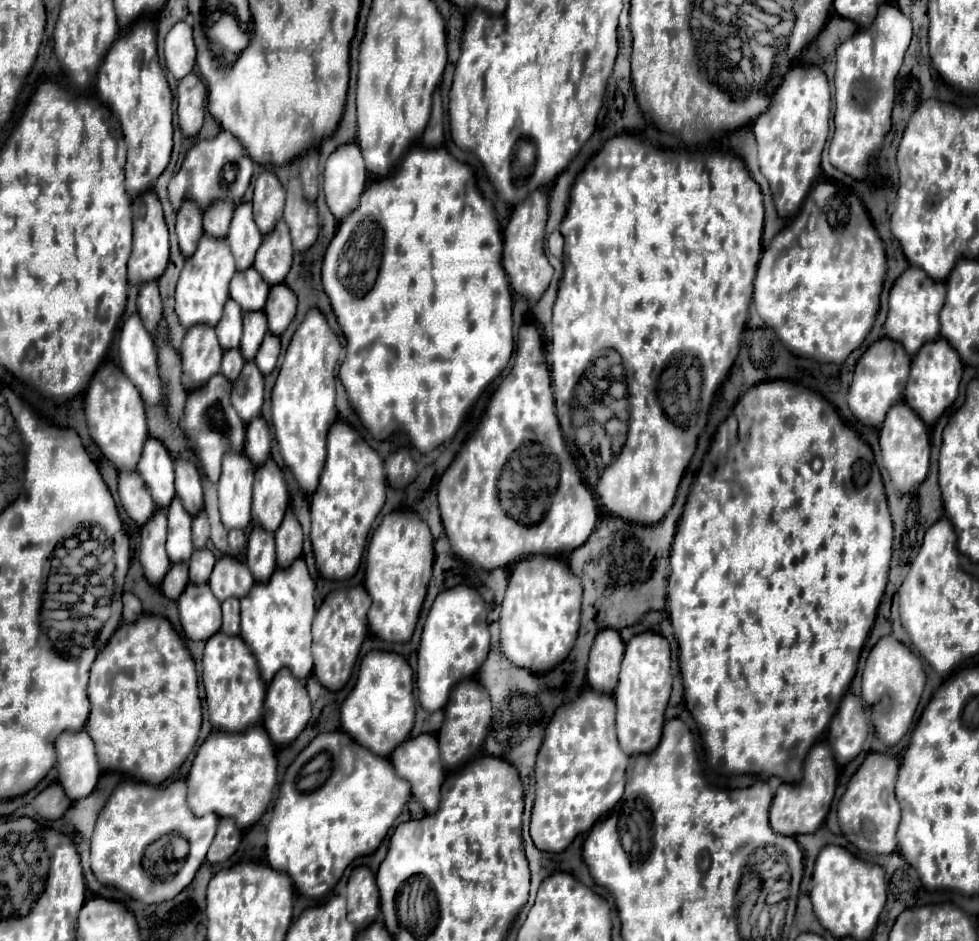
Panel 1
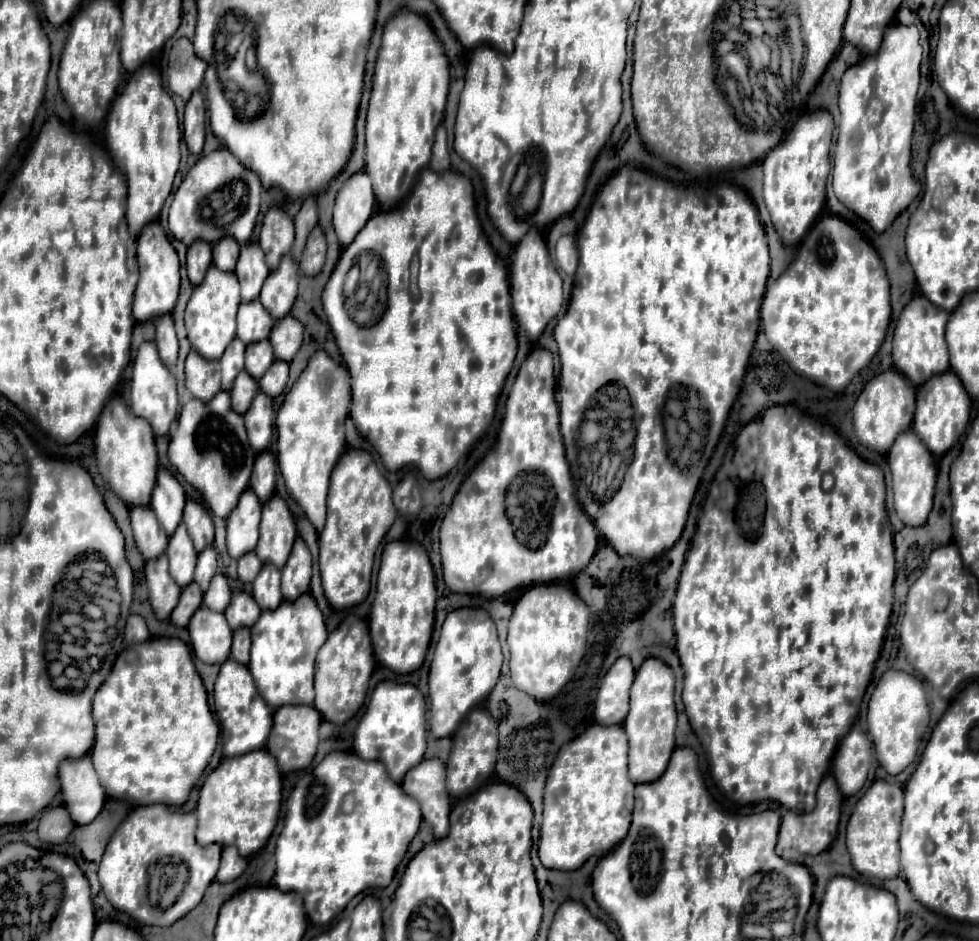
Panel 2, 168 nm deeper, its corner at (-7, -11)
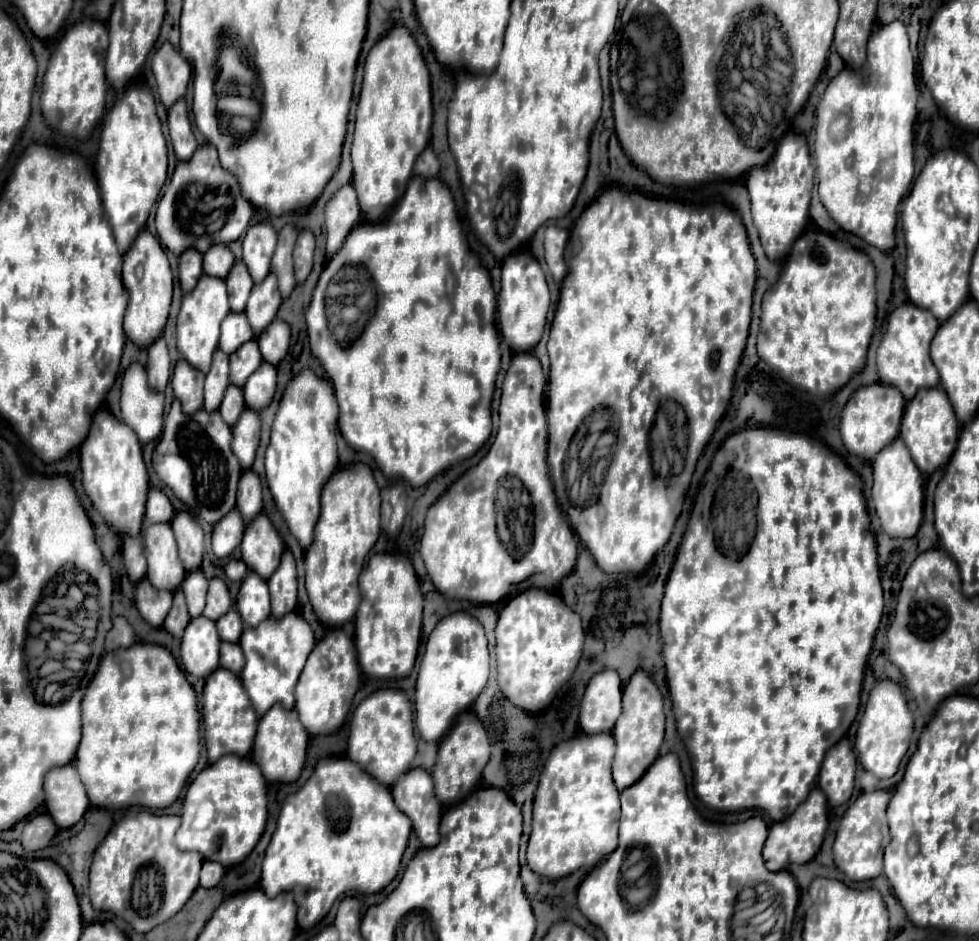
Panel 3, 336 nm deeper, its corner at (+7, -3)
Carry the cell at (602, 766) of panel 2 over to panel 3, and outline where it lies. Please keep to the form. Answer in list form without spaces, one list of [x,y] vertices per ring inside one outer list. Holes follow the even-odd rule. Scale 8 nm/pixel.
[[[611,734],[577,736],[561,742],[549,754],[541,772],[533,830],[527,846],[527,866],[541,878],[561,880],[579,868],[593,870],[617,848],[619,792],[611,778],[615,740]]]

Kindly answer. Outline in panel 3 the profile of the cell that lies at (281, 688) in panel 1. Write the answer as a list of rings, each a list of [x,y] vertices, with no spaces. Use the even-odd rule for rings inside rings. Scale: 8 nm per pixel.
[[[275,704],[261,720],[257,728],[257,738],[253,744],[251,760],[259,764],[263,776],[267,782],[283,782],[291,784],[301,776],[303,764],[305,764],[305,750],[307,750],[307,732],[303,730],[299,716],[295,710],[285,710],[279,704]]]

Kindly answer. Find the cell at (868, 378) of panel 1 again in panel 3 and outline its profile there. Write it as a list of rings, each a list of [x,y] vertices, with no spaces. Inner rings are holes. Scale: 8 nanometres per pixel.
[[[885,384],[859,388],[847,402],[841,418],[841,438],[847,452],[861,456],[863,460],[873,460],[887,444],[891,444],[899,436],[903,410],[905,398],[901,396],[901,392],[897,392],[897,388],[889,388]]]

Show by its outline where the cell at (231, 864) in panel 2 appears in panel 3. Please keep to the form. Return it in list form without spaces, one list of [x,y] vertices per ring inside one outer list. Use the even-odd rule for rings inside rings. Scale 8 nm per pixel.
[[[203,862],[203,870],[201,870],[201,886],[203,888],[213,888],[219,884],[219,880],[223,878],[225,868],[221,868],[221,864],[209,864]]]

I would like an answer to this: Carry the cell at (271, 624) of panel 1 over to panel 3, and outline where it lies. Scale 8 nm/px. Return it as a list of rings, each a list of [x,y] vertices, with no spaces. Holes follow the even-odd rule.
[[[295,612],[293,616],[285,616],[285,620],[269,618],[257,628],[245,628],[239,644],[247,660],[241,672],[241,682],[249,694],[257,716],[263,716],[273,704],[281,704],[283,708],[291,710],[295,706],[295,684],[307,662],[309,652],[315,646],[309,624]]]

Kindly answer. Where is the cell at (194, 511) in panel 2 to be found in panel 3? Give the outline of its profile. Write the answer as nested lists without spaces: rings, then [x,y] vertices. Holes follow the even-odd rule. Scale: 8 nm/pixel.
[[[181,512],[175,514],[175,518],[171,520],[173,532],[175,532],[175,540],[179,546],[179,560],[185,568],[185,572],[193,572],[201,566],[203,560],[203,530],[199,526],[199,522],[193,518],[193,514],[189,512]]]

